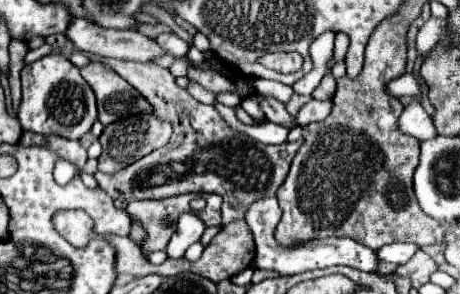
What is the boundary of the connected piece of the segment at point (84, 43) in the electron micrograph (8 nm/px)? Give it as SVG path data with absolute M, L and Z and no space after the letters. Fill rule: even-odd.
M73 17L67 25L65 37L81 51L95 53L101 57L115 57L127 61L141 61L151 63L167 51L155 43L155 39L141 35L135 29L125 31L109 31L103 27L95 27L87 19Z

